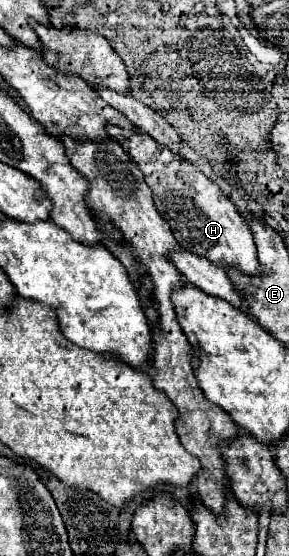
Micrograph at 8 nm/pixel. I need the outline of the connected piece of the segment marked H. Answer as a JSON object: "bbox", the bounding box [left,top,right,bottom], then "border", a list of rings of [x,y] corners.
{"bbox":[107,125,261,275],"border":[[[107,125],[107,133],[111,139],[121,143],[121,147],[143,171],[145,183],[153,191],[153,201],[159,215],[169,223],[177,243],[183,249],[197,253],[217,263],[219,267],[239,267],[243,273],[249,275],[261,273],[249,225],[237,213],[237,207],[231,203],[231,199],[225,197],[223,191],[209,177],[205,177],[191,161],[173,155],[169,149],[153,141],[143,131],[129,131],[117,125]]]}

